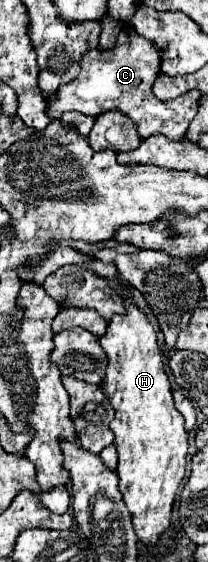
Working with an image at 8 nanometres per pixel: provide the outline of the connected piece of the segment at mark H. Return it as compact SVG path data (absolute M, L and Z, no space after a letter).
M120 297L126 313L108 321L106 333L98 339L108 357L102 391L110 399L116 417L110 421L118 449L118 477L124 503L140 541L156 543L170 525L176 489L184 479L188 433L184 419L174 407L168 373L164 371L156 331L132 297Z

